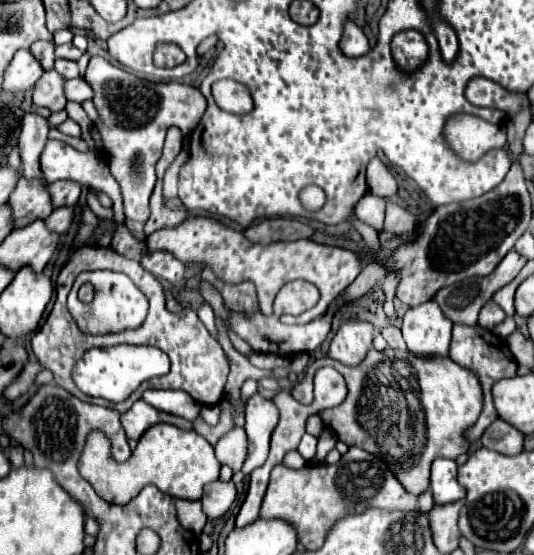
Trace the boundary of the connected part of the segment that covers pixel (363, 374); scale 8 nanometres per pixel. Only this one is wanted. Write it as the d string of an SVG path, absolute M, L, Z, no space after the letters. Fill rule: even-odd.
M370 349L358 367L346 367L330 357L316 359L308 367L306 377L292 389L296 401L314 401L314 373L326 365L334 367L346 379L348 395L340 407L324 409L320 417L326 419L326 425L330 425L338 439L348 447L360 447L382 457L408 493L418 497L428 491L430 463L436 457L456 459L466 453L468 441L464 431L474 425L482 411L482 389L478 377L472 371L462 369L450 357L420 359L408 351L396 349L388 349L386 357L386 351ZM406 377L408 387L402 385Z

